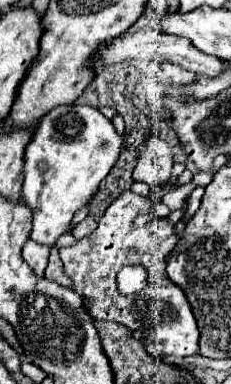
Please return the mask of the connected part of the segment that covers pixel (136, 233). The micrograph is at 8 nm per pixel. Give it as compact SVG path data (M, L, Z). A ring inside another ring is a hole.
M122 191L100 217L96 231L82 237L72 247L62 247L60 257L64 263L64 273L72 279L72 289L84 297L86 311L90 317L94 317L94 321L116 321L132 331L142 329L150 341L162 345L164 355L188 357L198 353L200 331L184 291L180 291L180 287L174 285L166 275L166 257L178 241L174 223L164 217L148 221L142 225L142 229L134 225L136 217L148 215L152 207L154 203L148 197ZM124 265L144 265L148 269L150 285L142 295L142 301L140 295L136 301L118 295L116 273Z

